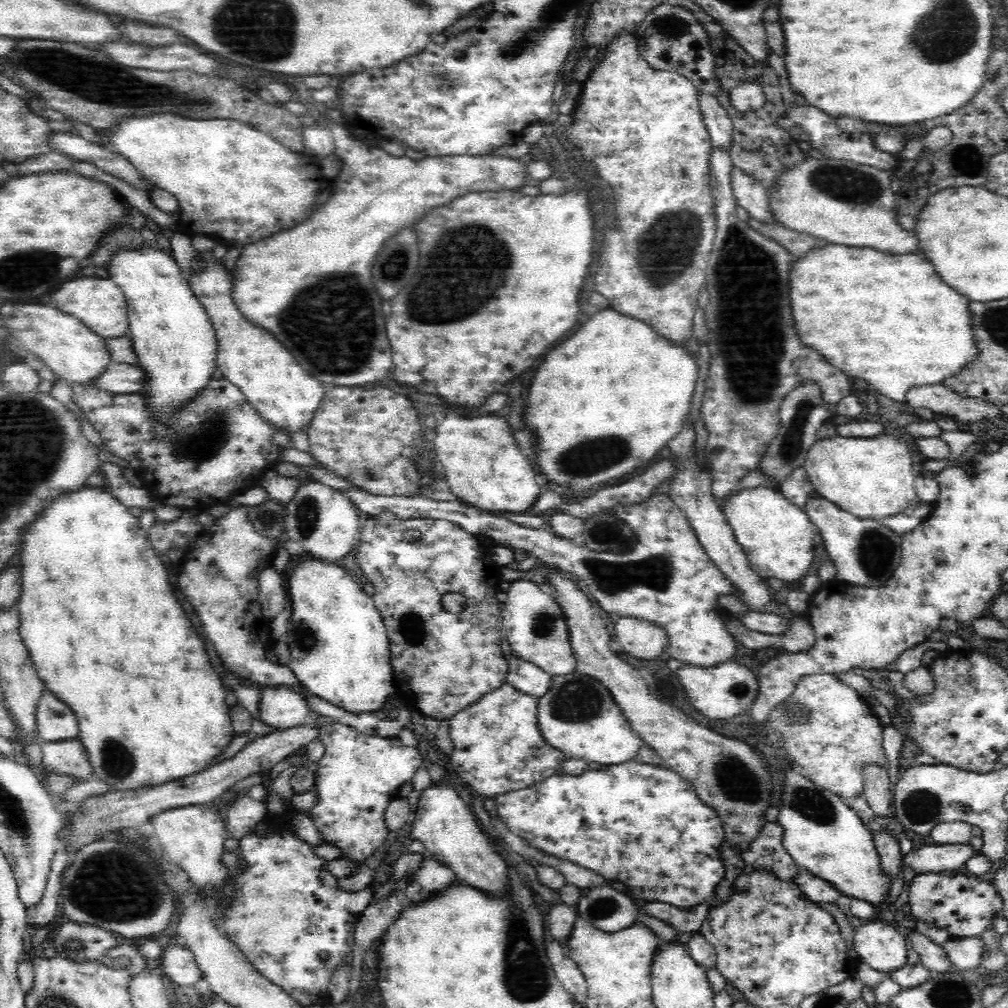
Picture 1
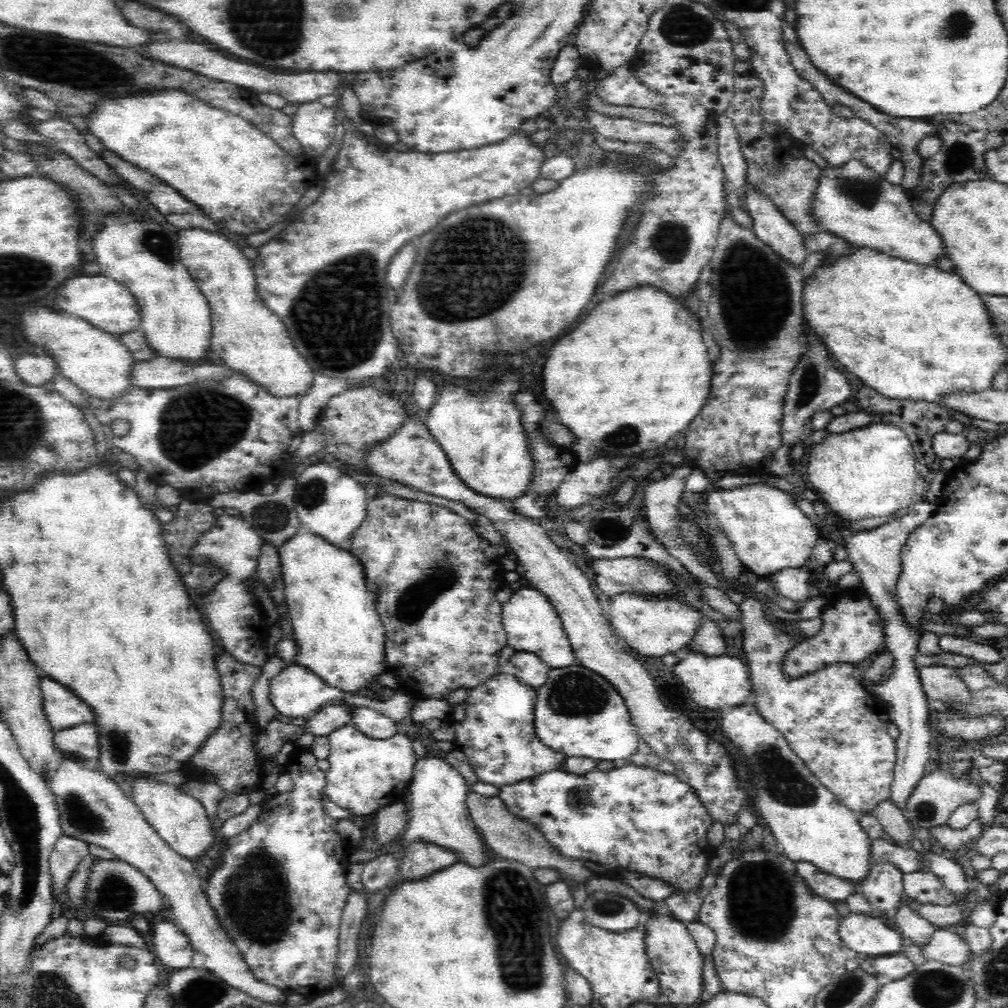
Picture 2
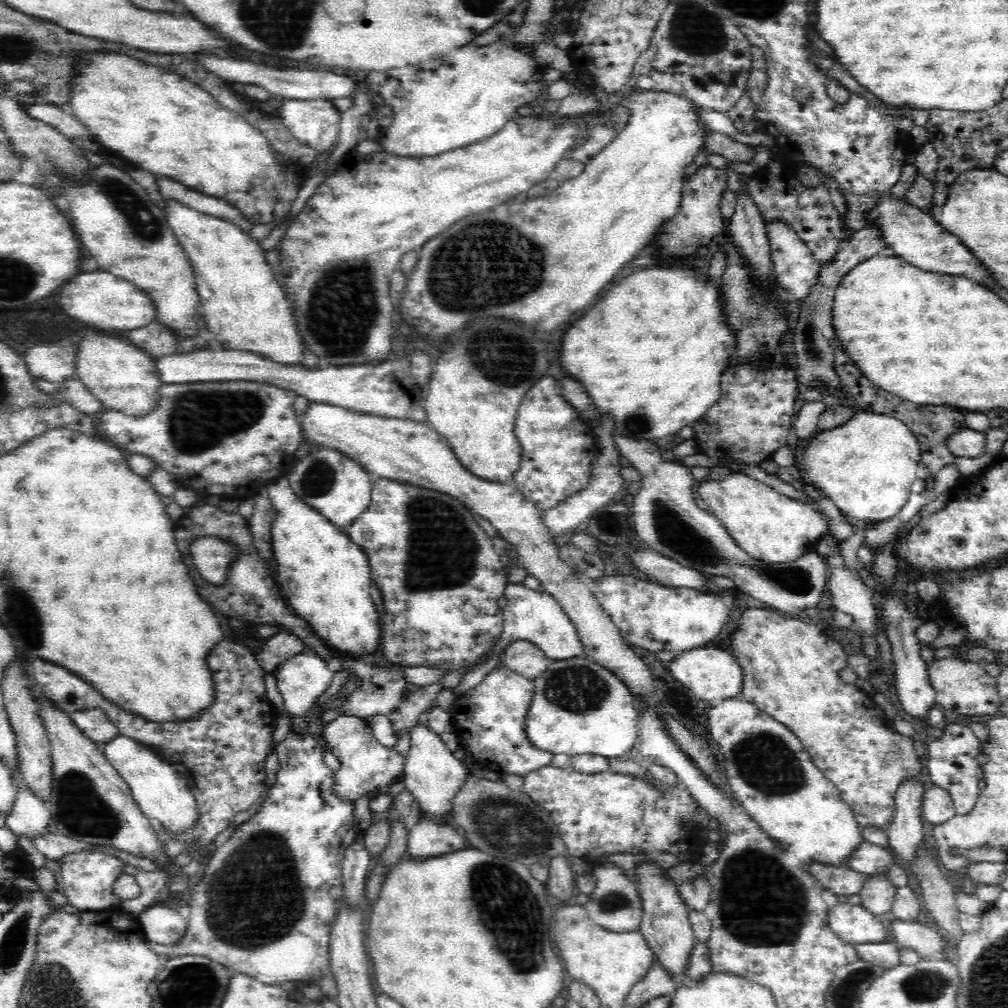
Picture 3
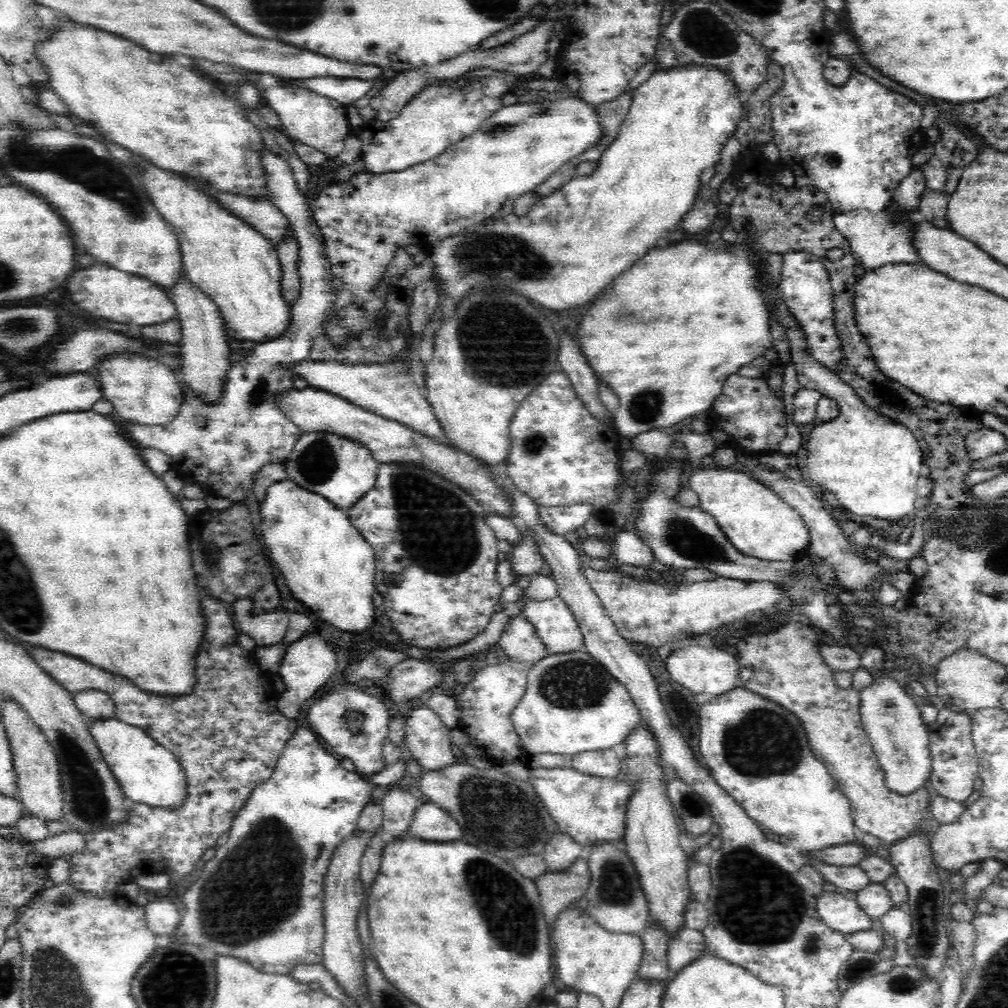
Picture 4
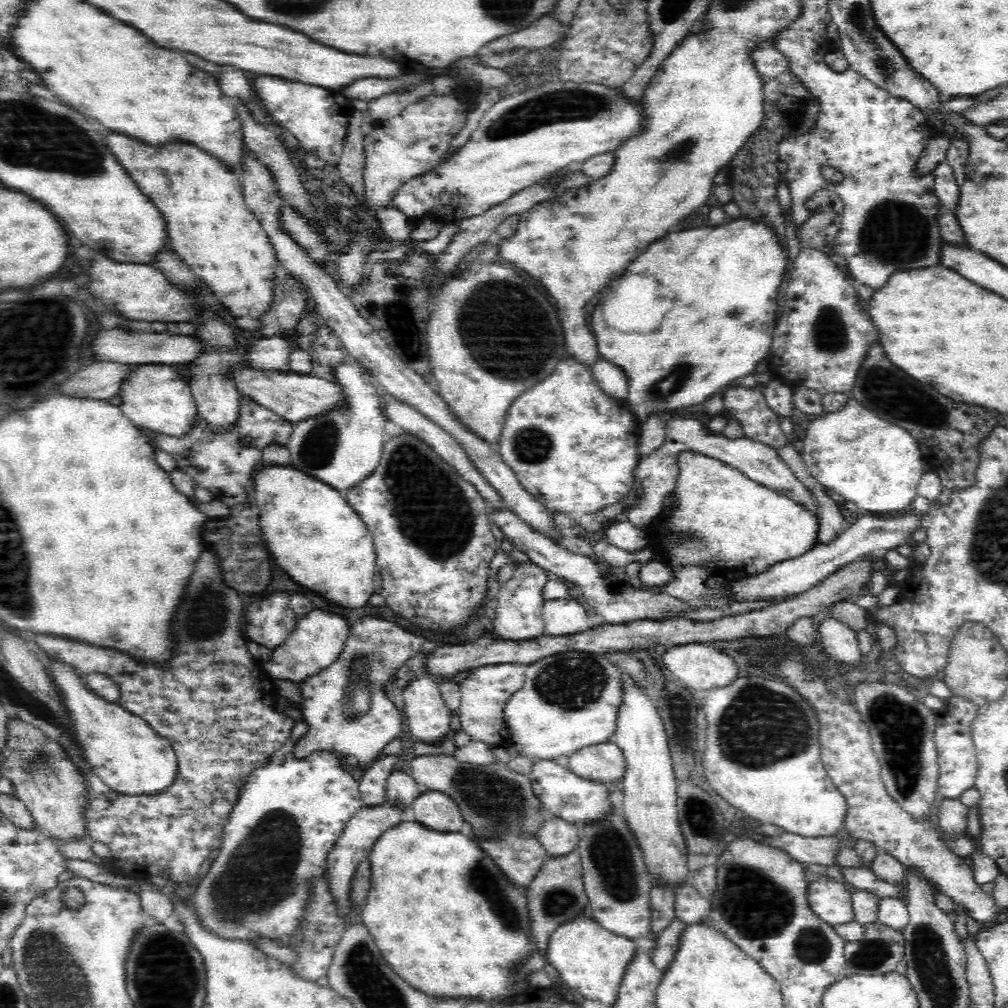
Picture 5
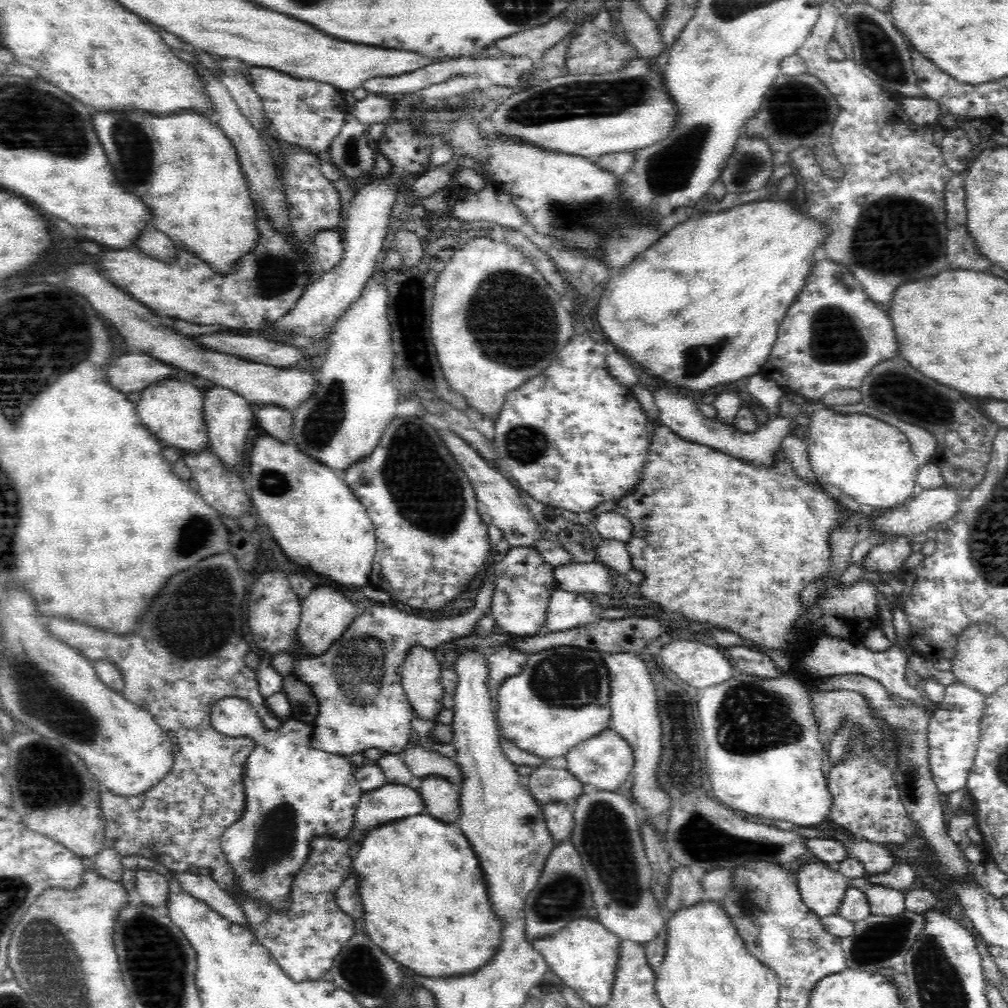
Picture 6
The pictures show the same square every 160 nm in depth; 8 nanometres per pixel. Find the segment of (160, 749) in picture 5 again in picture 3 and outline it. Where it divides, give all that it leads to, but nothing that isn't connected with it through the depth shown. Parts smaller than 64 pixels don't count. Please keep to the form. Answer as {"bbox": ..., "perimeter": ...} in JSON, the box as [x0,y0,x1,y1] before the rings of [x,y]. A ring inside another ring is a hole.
{"bbox":[101,734,201,834],"perimeter":[[[120,734],[101,748],[119,776],[126,781],[140,810],[154,824],[162,826],[171,834],[186,834],[201,820],[195,796],[188,788],[187,778],[170,763],[162,761],[162,756],[158,752]]]}

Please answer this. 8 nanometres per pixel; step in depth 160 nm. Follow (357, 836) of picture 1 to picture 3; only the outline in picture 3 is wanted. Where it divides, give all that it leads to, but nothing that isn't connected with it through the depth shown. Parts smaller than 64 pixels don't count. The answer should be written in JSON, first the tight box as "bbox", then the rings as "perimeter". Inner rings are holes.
{"bbox":[321,716,406,802],"perimeter":[[[339,716],[322,728],[321,735],[326,750],[338,757],[341,763],[341,767],[331,778],[331,792],[334,792],[334,796],[339,800],[347,802],[360,798],[362,794],[376,790],[378,786],[390,782],[394,776],[405,770],[406,760],[396,750],[390,750],[378,742],[365,718]]]}

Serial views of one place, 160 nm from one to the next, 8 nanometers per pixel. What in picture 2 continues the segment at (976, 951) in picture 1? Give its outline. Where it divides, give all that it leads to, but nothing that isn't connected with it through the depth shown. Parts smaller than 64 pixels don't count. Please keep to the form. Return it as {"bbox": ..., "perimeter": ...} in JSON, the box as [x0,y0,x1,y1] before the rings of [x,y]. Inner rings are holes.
{"bbox":[920,928,972,966],"perimeter":[[[936,928],[930,940],[920,949],[927,961],[938,960],[952,966],[962,966],[972,958],[968,943],[951,928]]]}

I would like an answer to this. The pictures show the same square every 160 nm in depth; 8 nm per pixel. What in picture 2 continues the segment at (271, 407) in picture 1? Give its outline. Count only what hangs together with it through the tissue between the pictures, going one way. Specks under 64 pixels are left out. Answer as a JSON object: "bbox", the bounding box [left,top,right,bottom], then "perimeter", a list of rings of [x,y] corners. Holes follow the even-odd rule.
{"bbox":[178,228,314,398],"perimeter":[[[182,228],[178,231],[178,248],[183,266],[196,281],[196,285],[209,302],[213,323],[213,351],[222,358],[226,368],[241,374],[251,384],[257,384],[269,396],[278,398],[298,398],[304,396],[312,388],[314,373],[308,361],[295,349],[288,337],[286,328],[278,316],[271,314],[255,296],[254,275],[250,271],[250,260],[242,253],[230,238],[218,232],[202,230],[202,228]]]}

